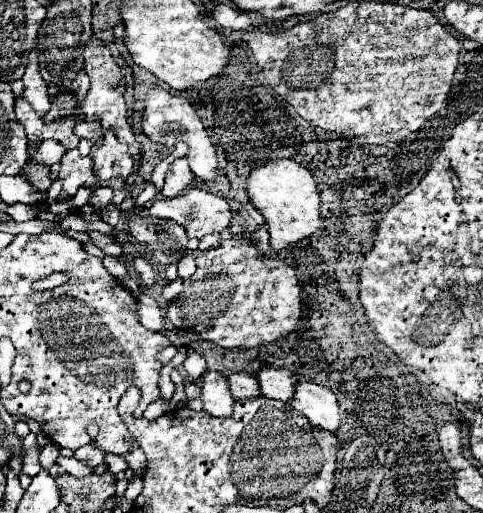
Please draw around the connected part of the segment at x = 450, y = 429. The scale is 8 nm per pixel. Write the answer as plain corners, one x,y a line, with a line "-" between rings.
446,423
440,429
442,451
460,451
462,449
462,429
454,423

